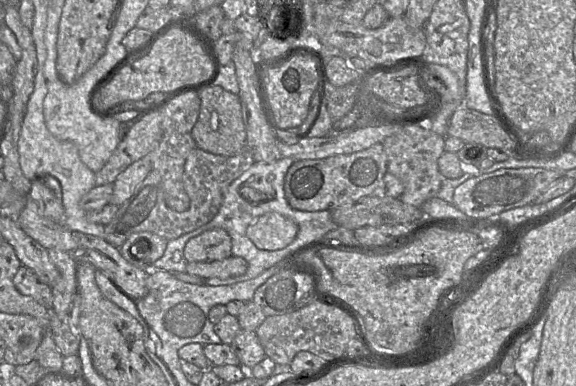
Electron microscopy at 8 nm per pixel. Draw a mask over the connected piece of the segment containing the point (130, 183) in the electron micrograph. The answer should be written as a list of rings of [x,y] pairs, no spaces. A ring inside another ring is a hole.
[[[149,155],[128,166],[113,183],[113,195],[110,203],[120,207],[133,195],[136,187],[147,177],[151,170]]]

